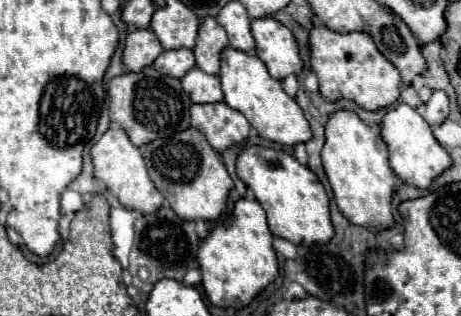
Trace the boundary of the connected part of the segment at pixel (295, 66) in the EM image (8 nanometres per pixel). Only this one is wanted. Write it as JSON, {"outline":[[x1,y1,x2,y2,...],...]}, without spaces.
{"outline":[[274,17,252,19,252,37,256,41,254,53,264,61,268,73,274,79,284,79,286,75,298,75,304,67,298,45,288,27,284,27]]}

